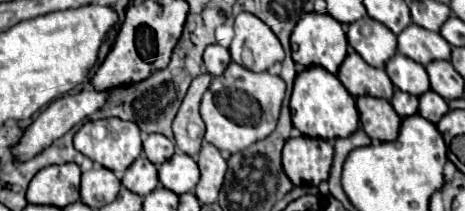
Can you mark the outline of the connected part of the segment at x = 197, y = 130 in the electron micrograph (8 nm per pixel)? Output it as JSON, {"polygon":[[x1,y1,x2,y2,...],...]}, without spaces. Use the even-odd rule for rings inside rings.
{"polygon":[[208,73,198,75,192,83,190,89,178,109,178,115,174,119,174,141,176,145,188,153,192,159,198,157,198,151,202,147,202,139,204,139,204,121,200,119,198,107,200,107,200,99,206,93,208,85,210,85,212,77]]}

